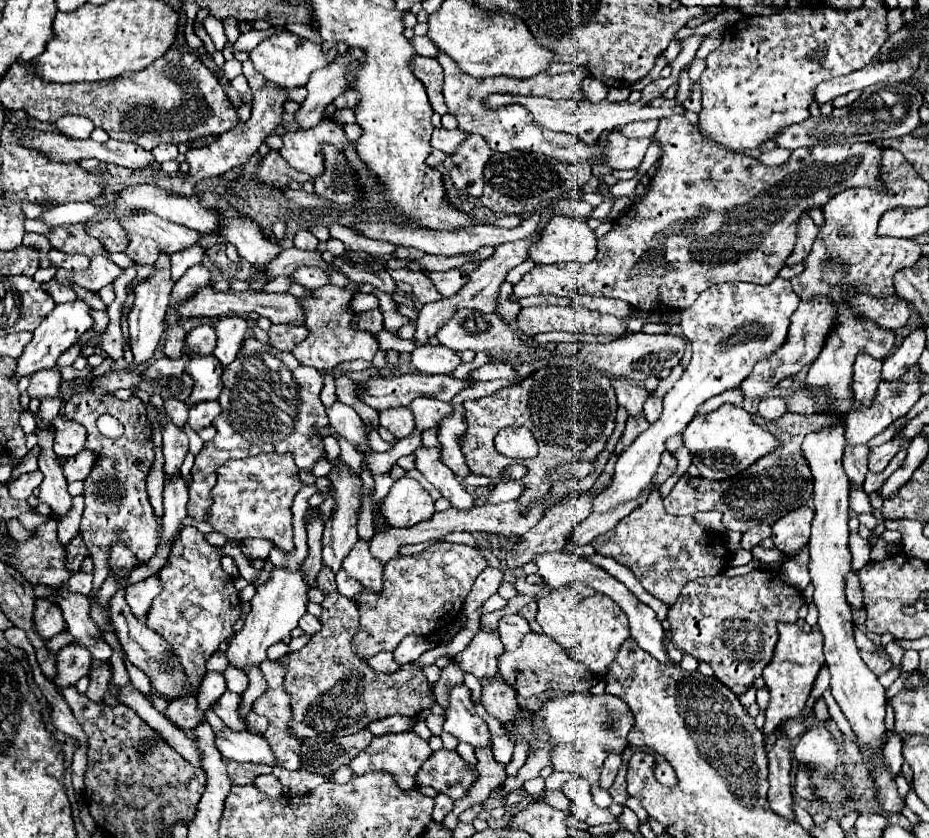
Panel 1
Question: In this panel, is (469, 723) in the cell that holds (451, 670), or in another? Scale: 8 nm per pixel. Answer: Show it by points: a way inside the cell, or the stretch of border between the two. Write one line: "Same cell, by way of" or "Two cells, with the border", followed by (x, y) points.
Two cells, with the border (446, 711), (450, 706), (448, 695), (451, 693), (451, 690), (464, 684)

